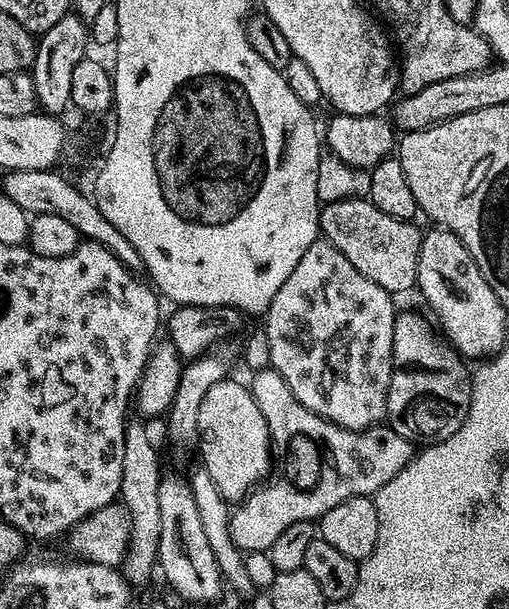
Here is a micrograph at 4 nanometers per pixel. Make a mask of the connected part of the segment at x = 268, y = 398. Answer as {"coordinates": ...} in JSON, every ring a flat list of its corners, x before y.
{"coordinates":[[272,368,259,370,251,378,254,379,249,379,250,391,256,404,260,404,260,412,264,412,273,449,282,450,286,467,283,468,282,474,271,473,265,484,251,490,244,500,233,507,230,515,231,536,243,552,269,551,271,544,279,538,280,532,284,532,284,528,288,528,288,524,314,522,322,518,328,508,344,504,344,500,377,494,380,488,384,488,384,484,388,484,388,480,392,480,392,476,399,474,416,457,415,443,395,434,389,425,379,424,365,430,349,430,316,416,316,412,304,408,304,404,300,404,300,400,292,396,292,388,284,384,284,376,280,376,280,372]]}

